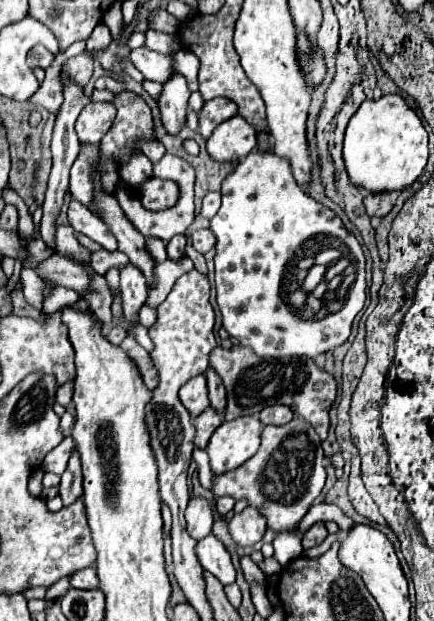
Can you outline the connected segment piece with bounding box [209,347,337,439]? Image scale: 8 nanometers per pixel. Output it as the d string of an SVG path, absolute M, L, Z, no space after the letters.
M215 347L209 355L209 367L223 379L227 389L227 419L257 415L263 407L281 403L299 413L305 421L313 425L321 439L327 439L329 431L329 409L335 401L337 383L331 373L317 369L315 361L301 357L281 357L281 359L261 359L249 351L249 347Z

